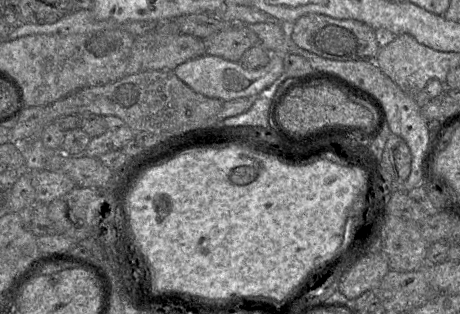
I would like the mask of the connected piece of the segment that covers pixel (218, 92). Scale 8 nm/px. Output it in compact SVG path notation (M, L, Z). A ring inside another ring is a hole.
M271 53L267 65L258 69L248 69L241 62L226 60L215 55L204 54L178 65L174 72L177 77L195 92L209 98L228 102L238 98L255 98L270 92L271 85L284 74L284 56L291 53Z

